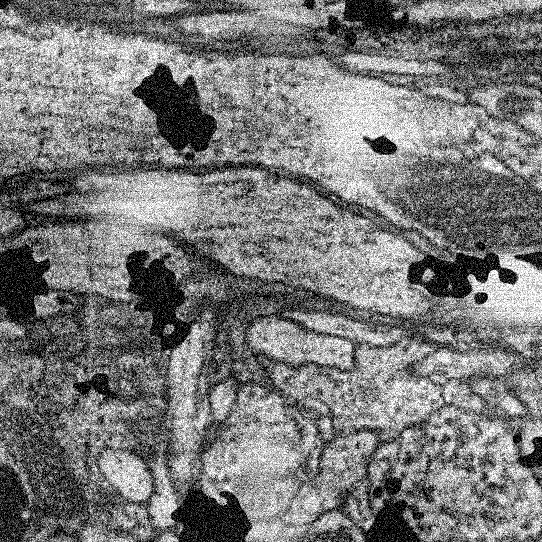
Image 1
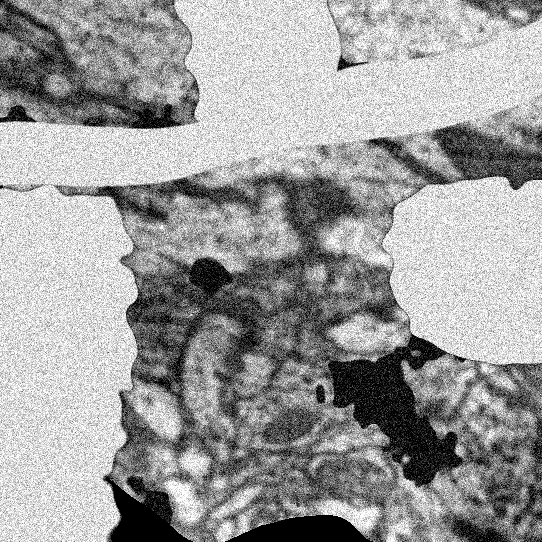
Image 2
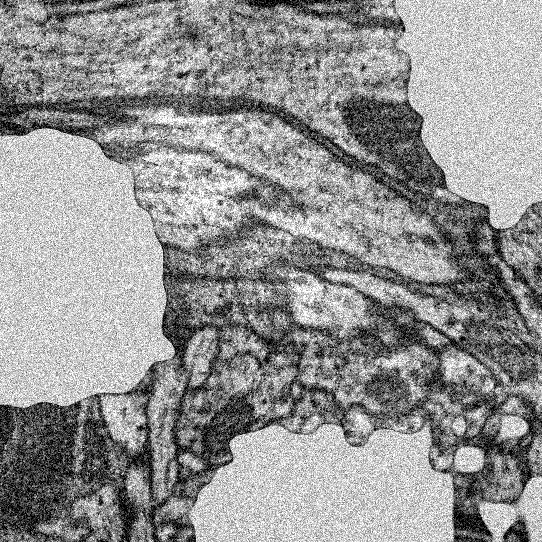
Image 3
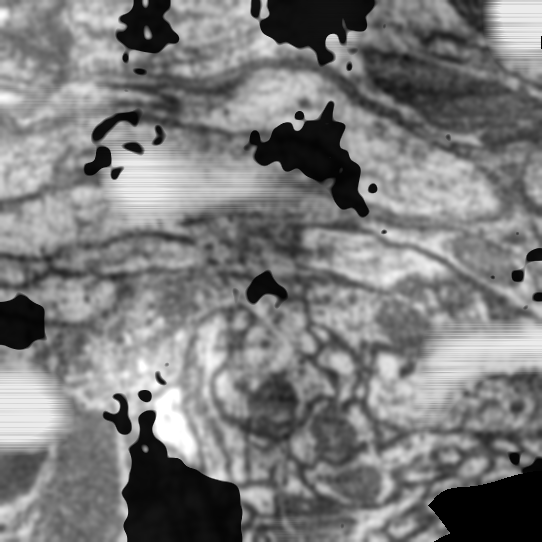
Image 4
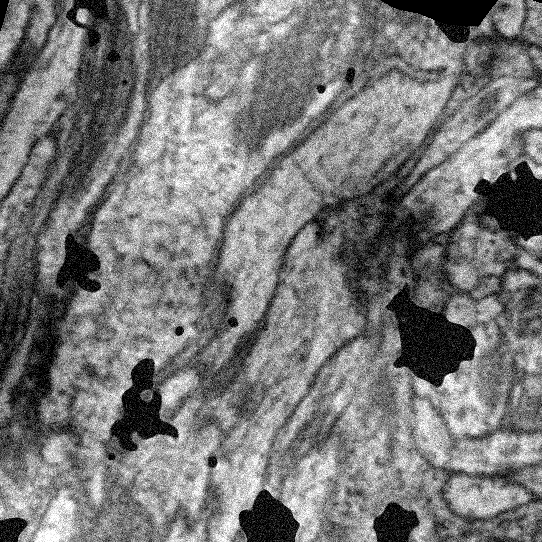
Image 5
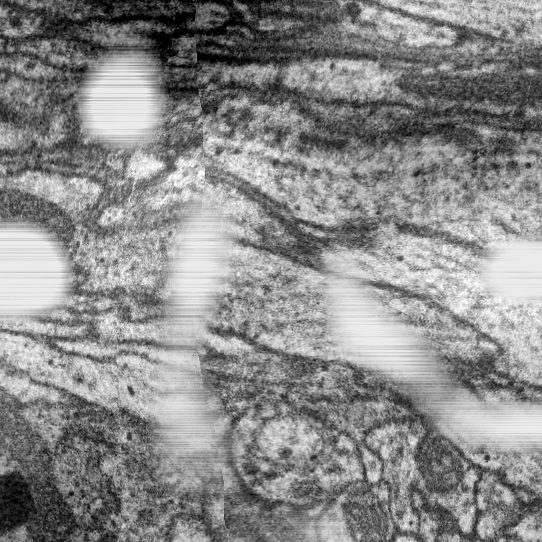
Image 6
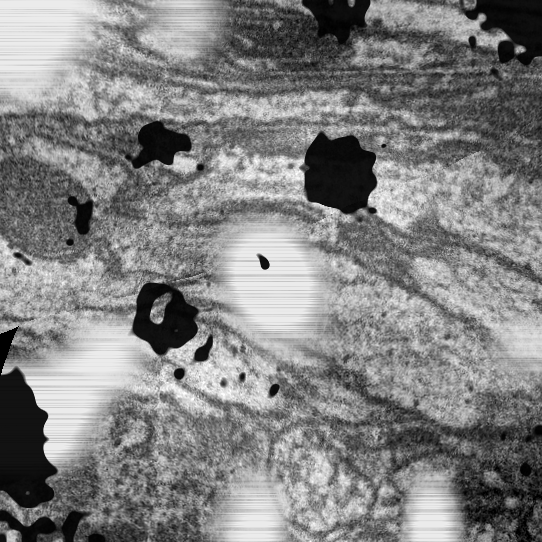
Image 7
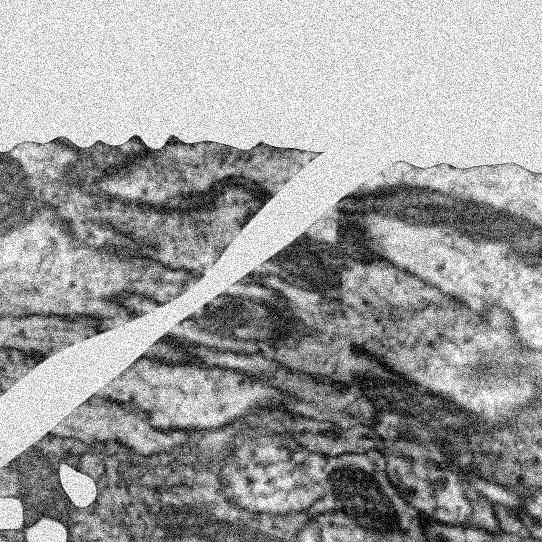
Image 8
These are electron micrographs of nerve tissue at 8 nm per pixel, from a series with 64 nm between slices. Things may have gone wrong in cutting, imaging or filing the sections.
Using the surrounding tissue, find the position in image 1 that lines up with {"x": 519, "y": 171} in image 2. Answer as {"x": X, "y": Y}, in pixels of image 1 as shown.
{"x": 447, "y": 189}

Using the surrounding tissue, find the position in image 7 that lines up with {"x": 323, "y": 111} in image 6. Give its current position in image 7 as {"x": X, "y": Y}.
{"x": 331, "y": 129}

